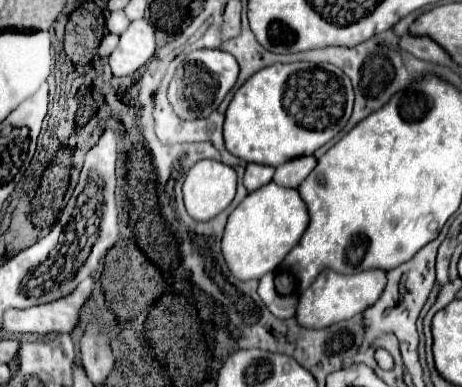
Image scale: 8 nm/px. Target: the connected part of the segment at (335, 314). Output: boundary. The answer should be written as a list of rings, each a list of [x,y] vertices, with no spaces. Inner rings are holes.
[[[324,270],[316,278],[316,282],[300,294],[294,318],[302,328],[326,328],[326,326],[338,324],[342,320],[348,320],[364,312],[368,306],[372,306],[376,298],[382,294],[384,286],[386,286],[386,272],[382,270],[368,270],[368,272],[350,274],[350,276]]]

